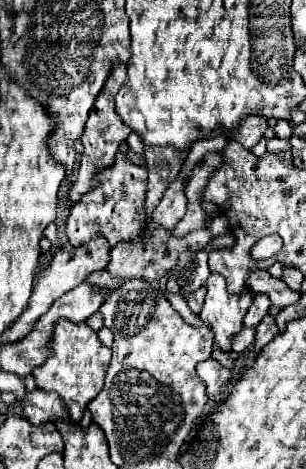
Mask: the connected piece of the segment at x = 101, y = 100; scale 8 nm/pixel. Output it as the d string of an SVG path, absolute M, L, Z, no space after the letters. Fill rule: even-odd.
M116 63L112 67L112 73L110 77L106 79L102 91L98 93L96 101L94 101L94 107L90 109L90 117L86 121L86 127L84 127L84 133L80 137L82 145L84 145L84 151L82 151L82 159L80 159L80 169L78 169L78 175L76 175L76 181L70 189L70 201L76 203L80 199L80 195L84 195L88 189L92 189L96 185L96 173L104 167L110 167L114 163L114 157L116 157L116 151L120 147L122 141L126 141L126 137L132 133L132 129L128 125L124 125L120 121L120 117L116 115L114 111L114 95L118 93L120 85L126 81L126 65L122 63Z

